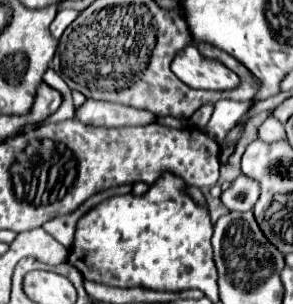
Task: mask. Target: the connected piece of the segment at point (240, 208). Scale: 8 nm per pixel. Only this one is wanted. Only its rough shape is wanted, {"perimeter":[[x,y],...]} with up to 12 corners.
{"perimeter":[[239,176],[221,202],[229,212],[249,212],[257,202],[255,180]]}

